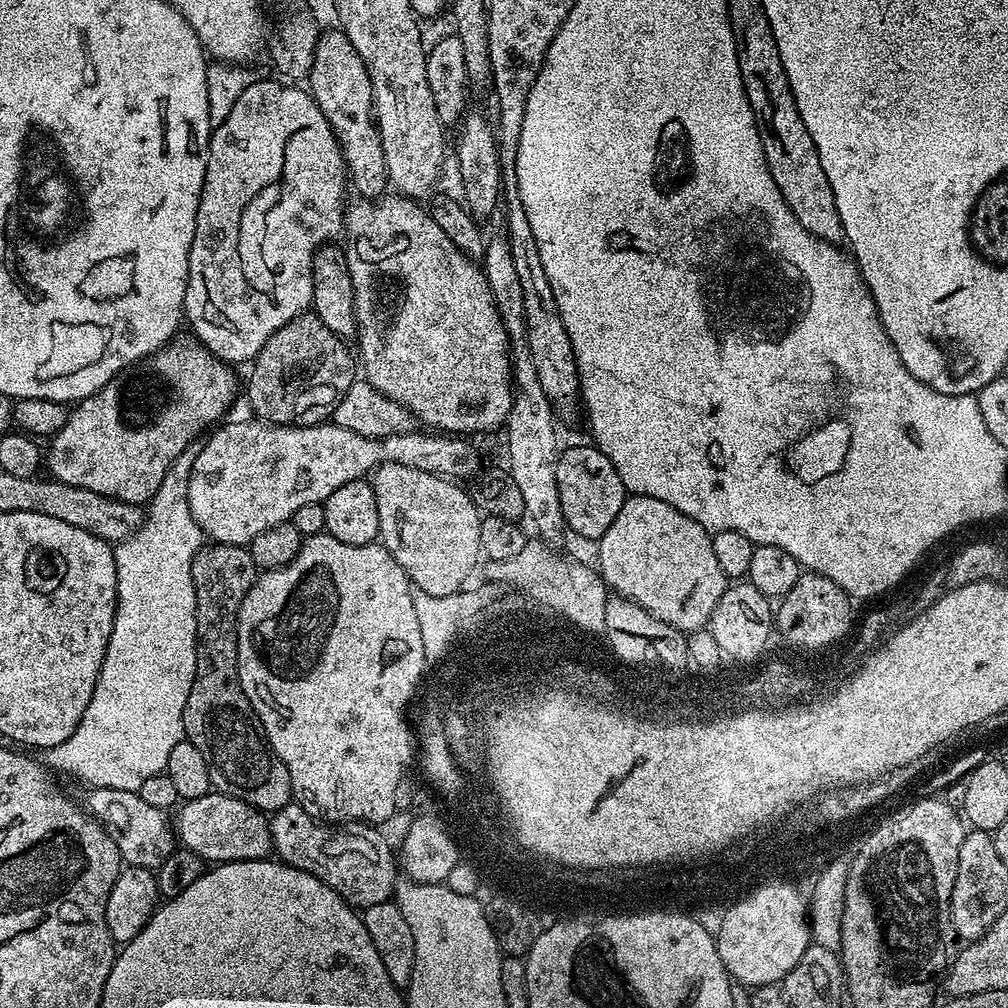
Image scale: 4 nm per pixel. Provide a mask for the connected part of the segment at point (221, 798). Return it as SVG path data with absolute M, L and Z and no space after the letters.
M209 790L202 798L183 801L179 805L179 812L180 817L174 820L174 832L179 843L198 854L205 862L262 860L273 851L265 813L259 808L251 808L238 798Z

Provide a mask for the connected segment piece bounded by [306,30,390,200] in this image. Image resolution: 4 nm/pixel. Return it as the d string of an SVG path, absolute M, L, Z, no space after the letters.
M324 30L319 33L313 66L307 74L306 84L317 106L323 110L330 126L336 131L344 162L348 166L351 187L356 187L355 195L374 200L389 191L390 181L386 170L386 154L382 154L380 129L374 123L372 83L354 46L344 37L343 31L335 31Z

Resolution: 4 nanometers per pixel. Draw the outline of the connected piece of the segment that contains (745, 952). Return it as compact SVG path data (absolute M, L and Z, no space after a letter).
M784 878L773 879L773 884L761 883L753 887L748 896L742 898L742 903L731 907L723 919L721 930L715 935L716 949L724 963L724 969L737 985L748 984L749 989L757 988L763 984L780 984L794 966L798 966L798 958L808 948L810 943L810 904L795 888L792 882Z

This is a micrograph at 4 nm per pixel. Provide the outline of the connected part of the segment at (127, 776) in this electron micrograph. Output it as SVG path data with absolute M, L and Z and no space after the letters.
M189 446L174 458L170 470L166 470L166 478L162 478L162 486L158 486L156 493L152 495L151 500L146 505L144 520L140 524L140 529L127 540L121 540L115 545L116 554L116 617L114 626L110 634L110 642L106 646L106 654L102 662L102 670L98 674L98 682L94 686L94 694L70 738L53 748L45 748L42 752L42 760L49 769L66 770L73 772L80 780L85 780L85 785L93 788L113 788L114 790L130 790L139 792L142 782L146 778L154 778L154 774L164 772L168 767L170 750L180 740L185 739L184 734L184 711L186 710L186 698L190 698L190 686L194 682L196 673L196 591L192 581L192 563L194 554L203 548L206 543L206 537L198 522L194 522L194 514L190 514L190 504L188 502L188 479L190 470L194 470L194 458L197 449Z

